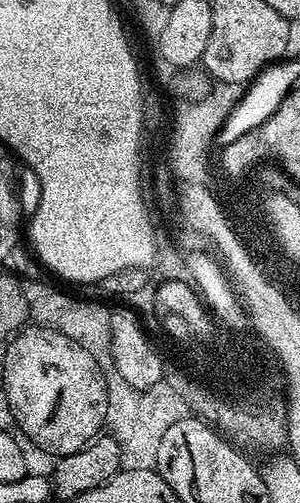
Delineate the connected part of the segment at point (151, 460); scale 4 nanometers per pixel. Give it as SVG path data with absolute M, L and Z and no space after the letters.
M162 380L159 385L161 389L161 398L158 397L154 390L141 391L134 388L133 385L127 383L113 384L113 388L110 388L113 399L117 399L119 404L117 409L109 411L109 419L106 421L106 426L110 436L116 440L121 451L121 464L123 469L127 470L149 470L155 468L157 461L158 444L161 443L162 436L165 435L169 427L173 423L179 421L181 418L188 416L189 408L186 400L183 397L183 391L176 384L173 385L168 380Z

